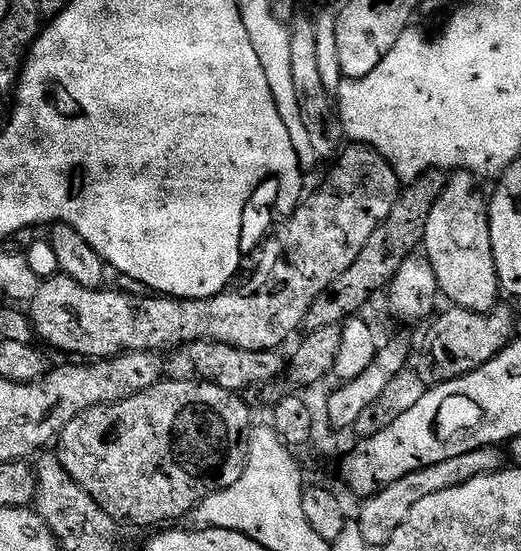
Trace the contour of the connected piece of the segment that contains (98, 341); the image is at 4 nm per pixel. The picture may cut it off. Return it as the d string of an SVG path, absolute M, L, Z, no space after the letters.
M362 142L348 148L349 145L332 161L333 169L318 186L317 193L306 195L293 215L280 225L282 228L262 246L257 265L246 280L238 279L219 294L202 300L178 300L160 294L141 297L132 296L129 292L108 292L105 286L81 286L75 278L64 274L51 276L39 286L39 294L35 294L27 308L34 333L42 340L40 343L50 344L61 352L70 352L73 355L70 357L92 358L94 361L108 360L120 352L165 354L168 348L177 348L180 344L188 346L197 340L214 340L243 350L271 352L280 349L280 344L287 343L297 331L302 331L315 298L329 291L339 274L345 273L351 262L363 254L363 246L367 246L371 234L375 234L387 214L391 214L391 206L395 206L397 197L401 195L402 181L397 181L397 172L389 165L392 163L379 155L376 147Z

